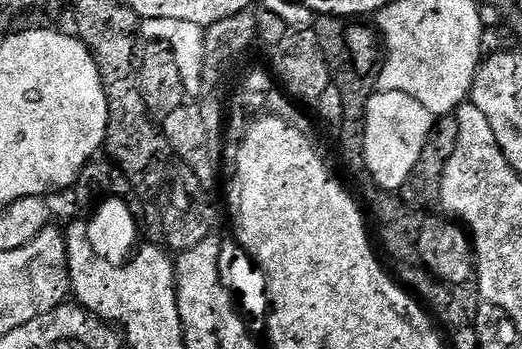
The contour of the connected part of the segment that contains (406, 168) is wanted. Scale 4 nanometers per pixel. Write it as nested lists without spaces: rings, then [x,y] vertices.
[[[378,91],[366,100],[362,121],[363,157],[365,170],[374,178],[373,186],[387,193],[401,192],[404,181],[412,173],[427,139],[432,134],[432,116],[410,95],[395,91]]]

